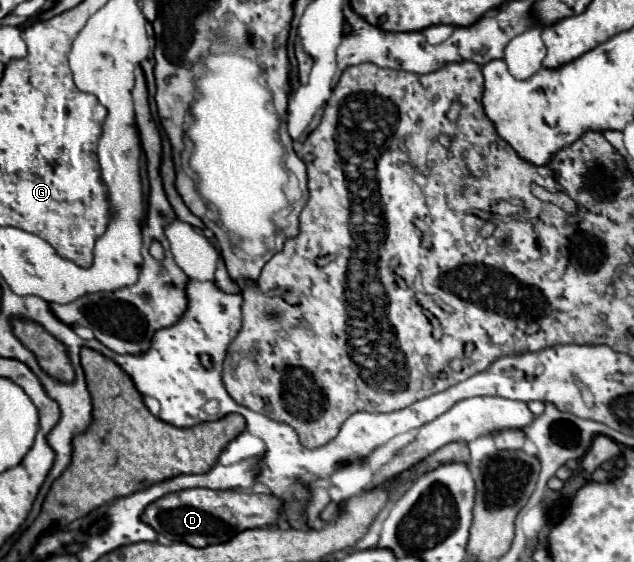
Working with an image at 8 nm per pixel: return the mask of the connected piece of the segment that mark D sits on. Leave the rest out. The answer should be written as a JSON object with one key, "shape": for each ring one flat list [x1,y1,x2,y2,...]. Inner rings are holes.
{"shape":[[192,488,174,492,152,502,142,520,156,530,158,540,164,544,186,542,190,546,206,546,220,544,230,540,230,536,260,526,272,526,280,512,280,500,270,494,240,494,234,490,208,490,208,488],[242,500,242,502,240,502]]}

